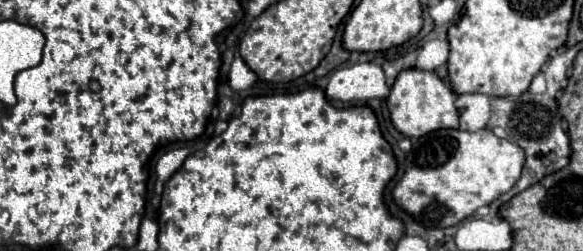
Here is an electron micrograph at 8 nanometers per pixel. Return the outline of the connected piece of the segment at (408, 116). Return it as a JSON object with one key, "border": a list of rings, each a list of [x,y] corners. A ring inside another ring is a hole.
{"border":[[[409,68],[397,76],[387,98],[387,106],[391,112],[393,126],[409,138],[419,138],[441,128],[459,128],[455,100],[457,92],[449,88],[435,72],[421,72],[417,68]]]}

